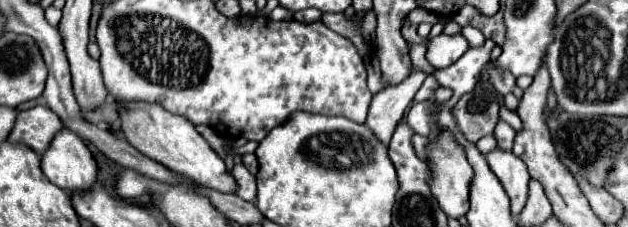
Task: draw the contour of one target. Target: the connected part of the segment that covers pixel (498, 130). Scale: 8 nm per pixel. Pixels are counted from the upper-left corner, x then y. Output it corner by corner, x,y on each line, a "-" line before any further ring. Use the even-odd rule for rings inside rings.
500,120
500,122
496,124
496,128
494,128
494,136
496,136
496,140
498,140
498,148
502,148
502,150
512,150
512,144
514,144
514,138
516,138
516,130
514,130
508,122

